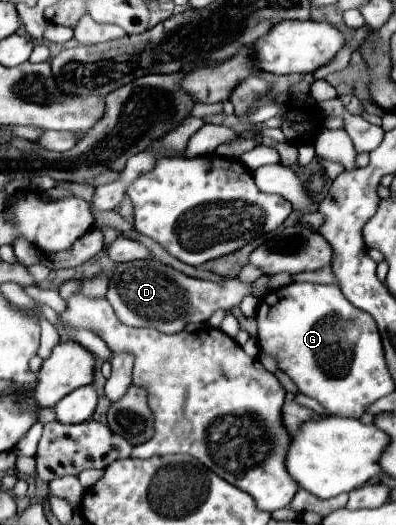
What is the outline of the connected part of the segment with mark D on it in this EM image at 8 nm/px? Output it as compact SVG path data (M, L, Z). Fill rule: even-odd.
M133 260L115 266L109 280L107 300L115 308L117 318L127 326L145 326L165 334L175 334L191 322L207 322L209 316L219 308L229 310L231 306L239 306L249 294L253 294L253 286L241 282L239 278L217 284L185 276L183 272L157 260Z

